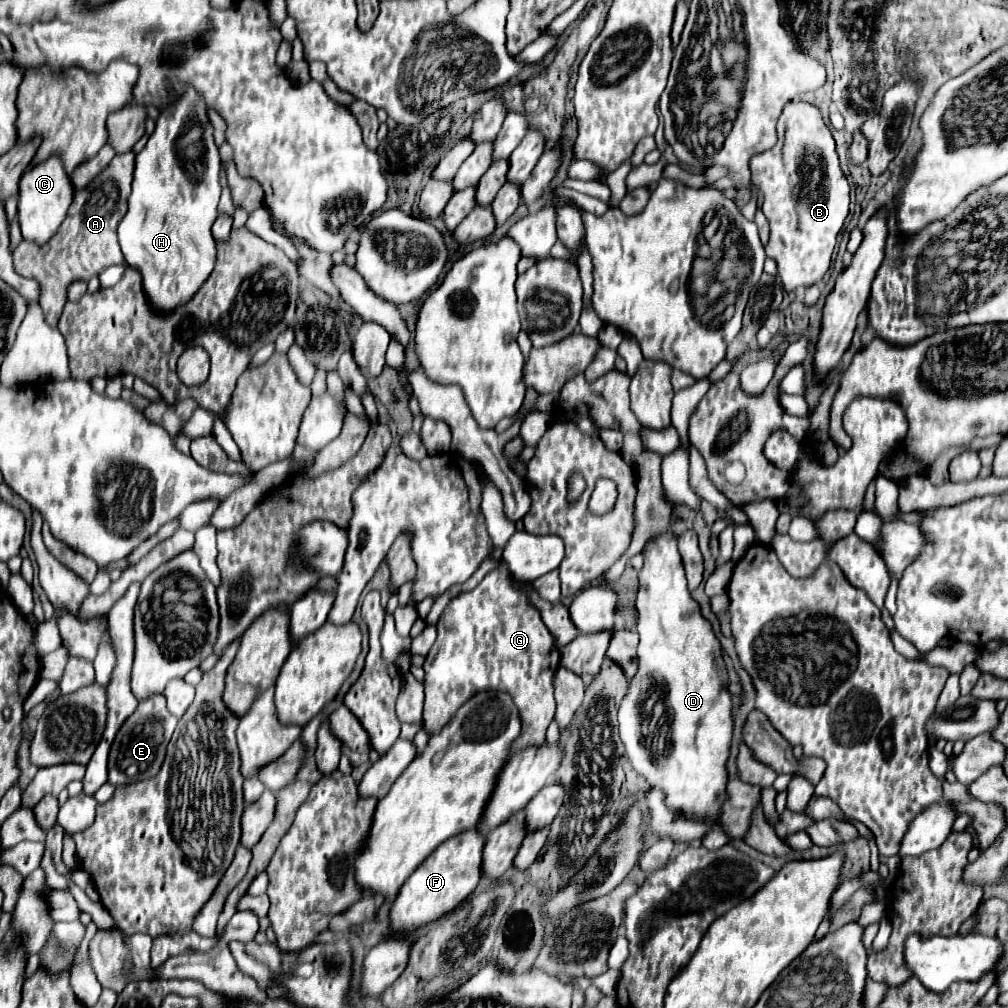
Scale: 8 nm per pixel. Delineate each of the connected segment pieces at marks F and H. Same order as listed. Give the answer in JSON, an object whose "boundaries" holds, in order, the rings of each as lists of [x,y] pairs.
{"boundaries":[[[[465,830],[457,834],[455,838],[445,840],[441,846],[437,846],[425,862],[407,878],[407,882],[401,886],[399,896],[391,910],[391,922],[393,930],[403,928],[417,928],[423,924],[429,924],[443,914],[451,912],[461,900],[465,900],[475,886],[479,884],[479,878],[483,874],[481,860],[483,860],[483,846],[485,846],[485,834],[481,830]]],[[[187,90],[179,104],[173,104],[161,112],[153,136],[137,154],[133,190],[127,200],[129,210],[117,228],[125,262],[141,272],[143,292],[149,306],[157,314],[171,314],[175,308],[187,304],[201,290],[215,268],[217,244],[211,236],[211,226],[217,220],[217,204],[221,196],[219,170],[221,158],[213,142],[213,128],[207,120],[207,108],[193,90]]]]}

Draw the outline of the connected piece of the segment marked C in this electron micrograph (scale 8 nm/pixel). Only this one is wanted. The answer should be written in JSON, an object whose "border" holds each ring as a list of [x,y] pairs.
{"border":[[[49,156],[47,160],[33,164],[25,170],[21,182],[19,182],[19,224],[21,224],[21,234],[25,240],[31,242],[47,242],[55,230],[61,226],[67,208],[71,206],[71,198],[73,198],[73,182],[69,178],[69,174],[63,168],[63,160],[61,156]]]}

